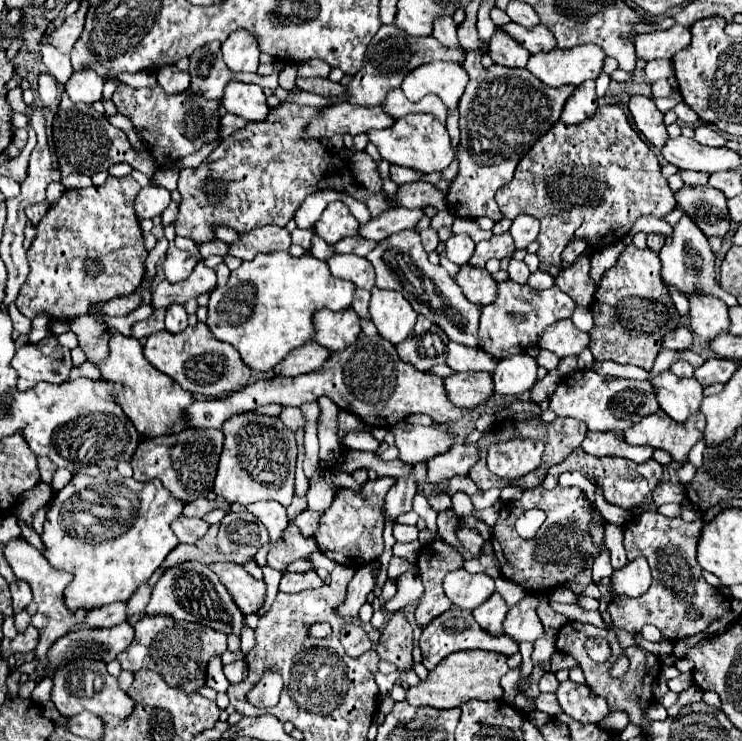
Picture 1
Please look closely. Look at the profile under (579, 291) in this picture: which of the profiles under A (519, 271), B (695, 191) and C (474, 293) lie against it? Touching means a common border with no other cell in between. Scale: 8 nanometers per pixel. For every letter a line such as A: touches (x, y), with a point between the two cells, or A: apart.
A: apart
B: apart
C: apart

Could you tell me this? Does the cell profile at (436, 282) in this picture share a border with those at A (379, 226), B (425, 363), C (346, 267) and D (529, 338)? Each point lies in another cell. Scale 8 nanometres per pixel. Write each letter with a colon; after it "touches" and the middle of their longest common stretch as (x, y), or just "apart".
A: touches (396, 233)
B: touches (436, 324)
C: touches (374, 269)
D: touches (478, 330)

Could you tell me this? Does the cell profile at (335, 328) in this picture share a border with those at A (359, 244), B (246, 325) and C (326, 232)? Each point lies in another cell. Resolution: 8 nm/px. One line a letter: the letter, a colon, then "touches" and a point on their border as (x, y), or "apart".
A: apart
B: touches (328, 310)
C: apart

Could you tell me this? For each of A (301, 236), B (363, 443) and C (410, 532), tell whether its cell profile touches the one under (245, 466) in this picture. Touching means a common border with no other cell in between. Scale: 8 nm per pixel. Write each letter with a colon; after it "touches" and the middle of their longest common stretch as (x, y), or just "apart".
A: apart
B: apart
C: apart

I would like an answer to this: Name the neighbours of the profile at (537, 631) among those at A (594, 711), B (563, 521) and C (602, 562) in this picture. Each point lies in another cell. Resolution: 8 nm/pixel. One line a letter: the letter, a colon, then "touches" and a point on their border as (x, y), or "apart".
A: apart
B: touches (534, 594)
C: apart

